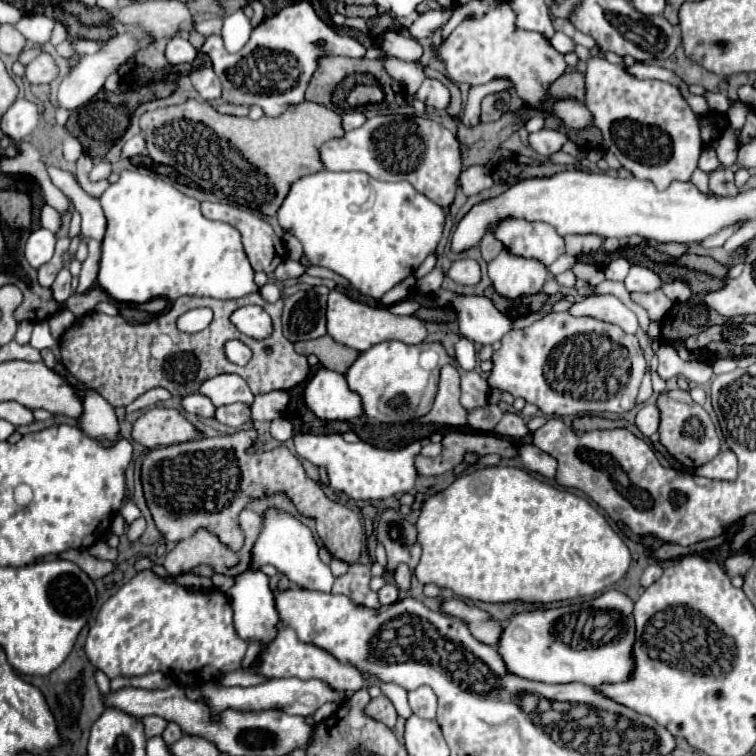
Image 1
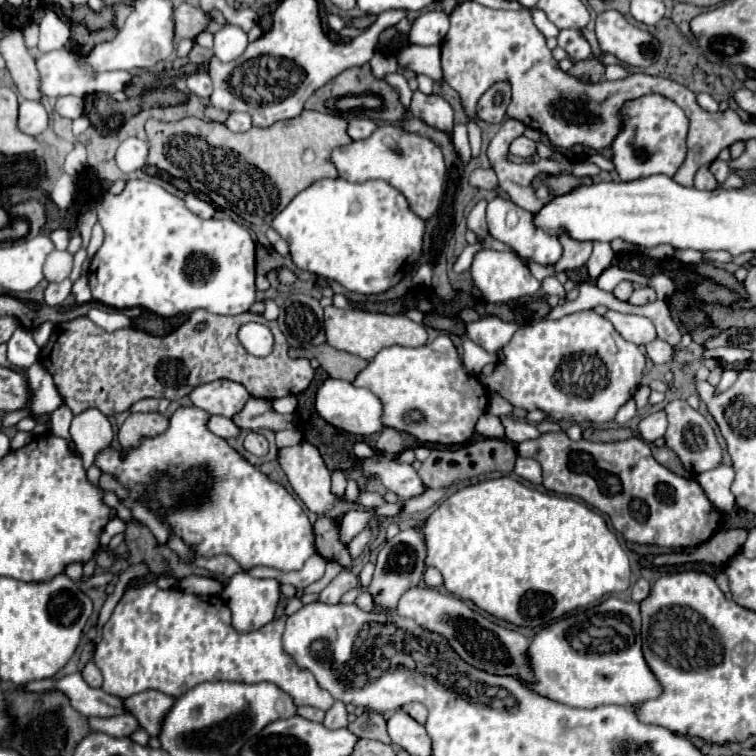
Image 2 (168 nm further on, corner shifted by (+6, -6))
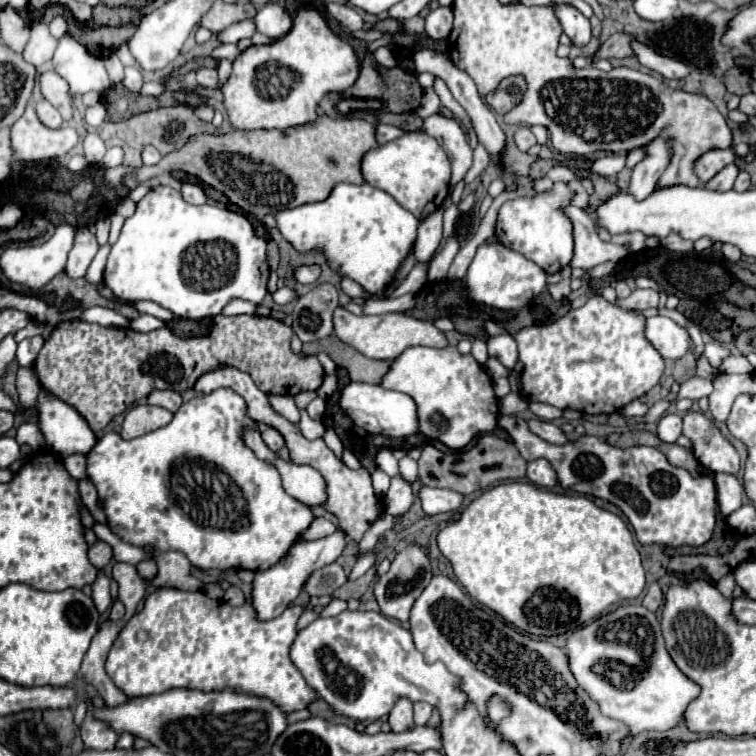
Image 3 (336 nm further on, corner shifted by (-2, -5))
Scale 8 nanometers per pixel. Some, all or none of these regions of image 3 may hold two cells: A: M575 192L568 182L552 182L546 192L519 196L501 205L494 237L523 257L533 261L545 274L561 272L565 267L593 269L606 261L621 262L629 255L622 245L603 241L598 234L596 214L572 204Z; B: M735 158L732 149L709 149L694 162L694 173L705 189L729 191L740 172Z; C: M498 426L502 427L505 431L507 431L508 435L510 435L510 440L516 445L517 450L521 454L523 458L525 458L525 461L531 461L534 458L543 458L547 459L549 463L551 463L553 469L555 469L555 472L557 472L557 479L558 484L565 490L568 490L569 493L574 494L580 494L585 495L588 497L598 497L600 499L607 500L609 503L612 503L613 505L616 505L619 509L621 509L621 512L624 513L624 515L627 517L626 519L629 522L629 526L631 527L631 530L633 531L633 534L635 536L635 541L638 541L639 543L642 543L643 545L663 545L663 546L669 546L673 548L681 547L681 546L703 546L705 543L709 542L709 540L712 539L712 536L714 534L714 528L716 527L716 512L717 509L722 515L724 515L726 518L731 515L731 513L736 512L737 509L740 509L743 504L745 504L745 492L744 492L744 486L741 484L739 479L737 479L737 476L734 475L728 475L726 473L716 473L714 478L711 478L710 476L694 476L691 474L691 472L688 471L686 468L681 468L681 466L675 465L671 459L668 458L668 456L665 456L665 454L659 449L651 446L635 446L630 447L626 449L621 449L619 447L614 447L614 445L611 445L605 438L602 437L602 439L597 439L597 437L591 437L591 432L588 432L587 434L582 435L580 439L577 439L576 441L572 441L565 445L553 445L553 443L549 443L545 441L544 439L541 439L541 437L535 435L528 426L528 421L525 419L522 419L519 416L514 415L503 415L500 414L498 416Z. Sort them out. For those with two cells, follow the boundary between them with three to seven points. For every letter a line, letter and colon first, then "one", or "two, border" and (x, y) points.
A: two, border (571, 204), (565, 208), (573, 232), (570, 265)
B: two, border (733, 162), (723, 166), (702, 184)
C: two, border (714, 478), (714, 504), (716, 508)

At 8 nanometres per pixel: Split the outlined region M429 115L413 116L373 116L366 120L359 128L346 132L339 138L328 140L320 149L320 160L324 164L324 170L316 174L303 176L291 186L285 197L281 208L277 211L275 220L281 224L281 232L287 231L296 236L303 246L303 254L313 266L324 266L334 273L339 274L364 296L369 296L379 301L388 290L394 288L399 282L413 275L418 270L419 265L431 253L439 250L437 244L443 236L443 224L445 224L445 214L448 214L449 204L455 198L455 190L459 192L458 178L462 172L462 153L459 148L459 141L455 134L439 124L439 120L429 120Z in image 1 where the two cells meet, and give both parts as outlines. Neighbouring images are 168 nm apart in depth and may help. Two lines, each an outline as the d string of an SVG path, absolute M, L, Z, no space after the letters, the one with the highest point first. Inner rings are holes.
M429 115L413 116L373 116L359 128L346 132L339 138L328 140L320 149L320 160L324 169L335 172L366 172L372 179L387 182L406 181L418 192L433 200L435 204L449 211L449 204L455 198L455 190L459 192L458 178L462 172L462 153L455 134L439 124L439 120L429 120Z
M324 169L322 172L303 176L303 178L293 183L285 197L285 201L277 211L275 220L279 220L279 224L283 226L280 228L281 232L287 231L298 238L300 244L303 246L303 254L307 257L307 260L311 262L311 265L324 266L329 270L333 270L334 273L337 273L339 276L348 280L352 285L352 289L356 289L362 295L364 294L364 296L369 296L379 301L388 290L394 288L395 285L405 280L405 278L408 278L408 276L413 275L413 272L418 270L419 265L429 256L429 254L439 250L437 244L439 244L439 240L441 240L441 236L443 236L445 214L448 214L447 210L441 208L438 204L435 204L433 200L429 200L425 194L418 192L411 183L407 183L406 181L378 181L372 179L372 176L368 176L366 172L335 172Z

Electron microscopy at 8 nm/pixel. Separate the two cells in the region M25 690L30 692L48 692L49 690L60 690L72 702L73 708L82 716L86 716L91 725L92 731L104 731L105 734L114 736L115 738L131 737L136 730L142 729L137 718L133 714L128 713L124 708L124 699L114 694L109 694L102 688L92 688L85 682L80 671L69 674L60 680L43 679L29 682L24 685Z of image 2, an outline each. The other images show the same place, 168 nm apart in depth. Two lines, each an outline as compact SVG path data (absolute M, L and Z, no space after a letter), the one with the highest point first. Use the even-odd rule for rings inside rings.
M80 671L69 674L60 680L43 679L24 685L30 692L48 692L60 690L72 702L73 708L82 716L89 718L112 718L128 713L124 708L124 699L109 694L102 688L92 688L85 682Z
M130 713L119 714L112 718L89 718L92 731L104 731L115 738L131 737L136 730L142 729L137 718Z

